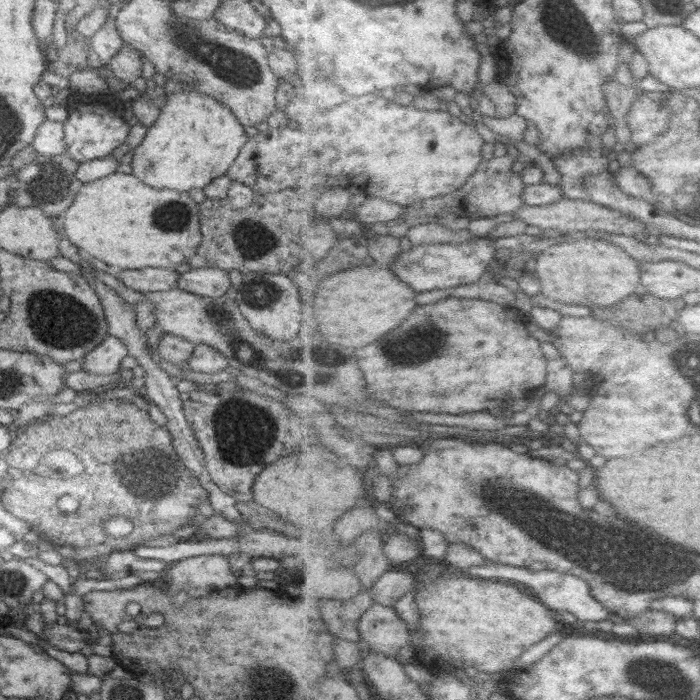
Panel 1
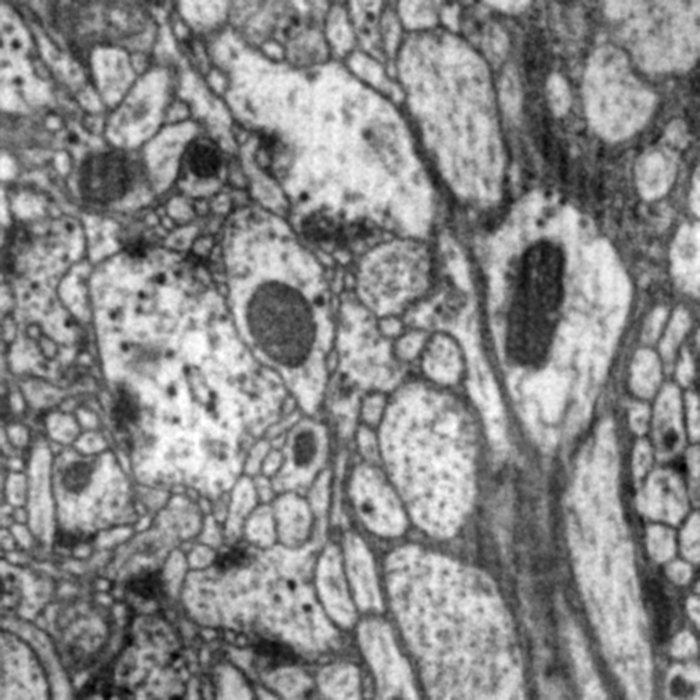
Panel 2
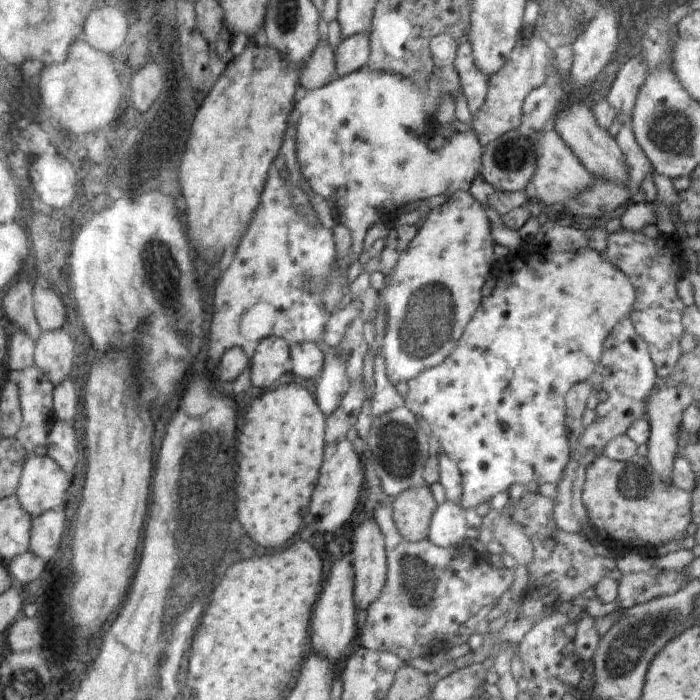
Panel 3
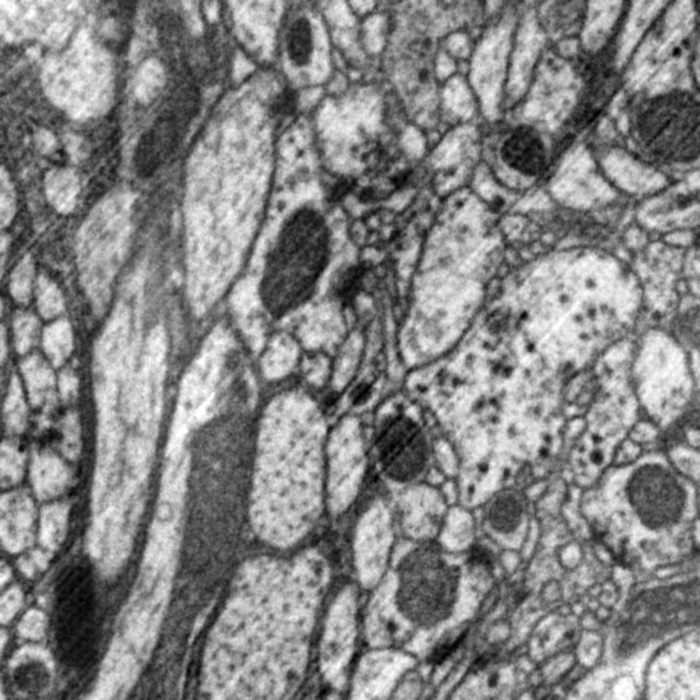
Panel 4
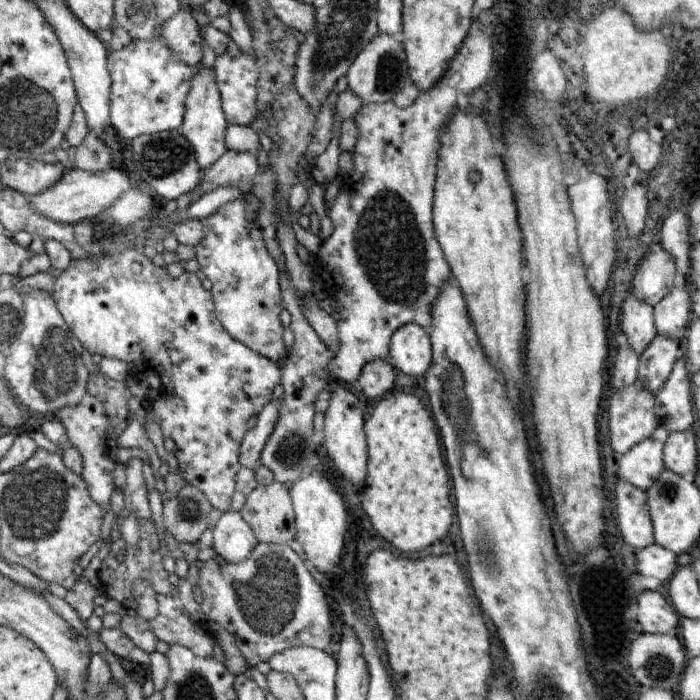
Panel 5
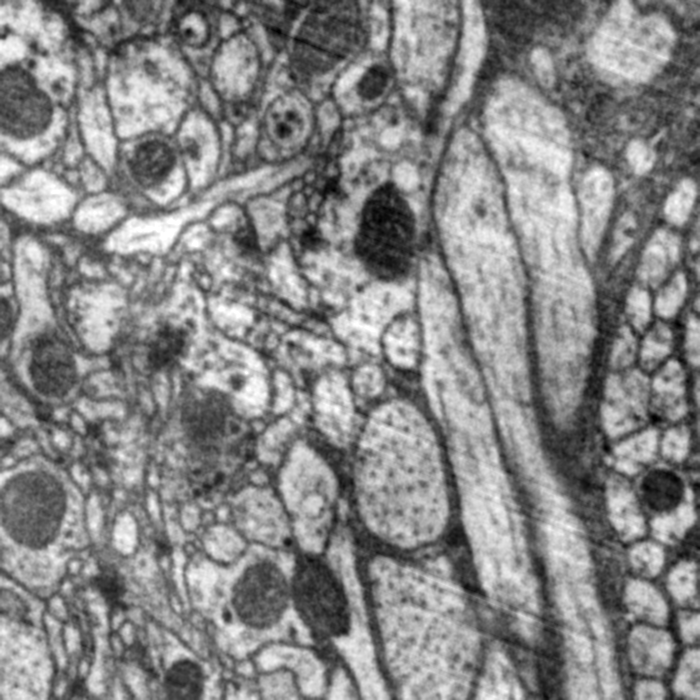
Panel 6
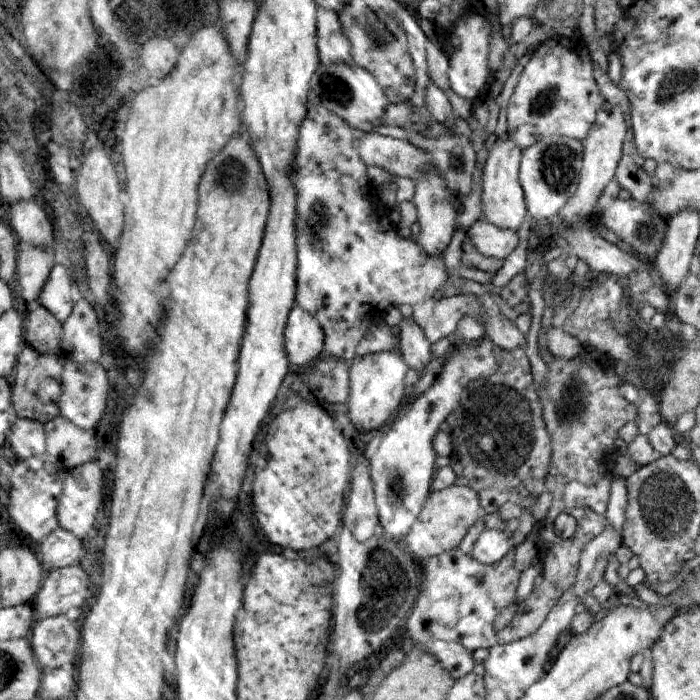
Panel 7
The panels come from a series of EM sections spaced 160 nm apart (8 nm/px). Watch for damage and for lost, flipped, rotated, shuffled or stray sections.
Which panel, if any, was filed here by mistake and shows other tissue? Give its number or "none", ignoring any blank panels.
1

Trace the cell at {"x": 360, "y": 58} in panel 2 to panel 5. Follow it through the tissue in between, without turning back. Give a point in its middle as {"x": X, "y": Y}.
{"x": 298, "y": 16}

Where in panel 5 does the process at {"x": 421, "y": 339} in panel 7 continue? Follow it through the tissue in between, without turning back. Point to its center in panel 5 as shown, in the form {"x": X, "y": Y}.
{"x": 249, "y": 452}

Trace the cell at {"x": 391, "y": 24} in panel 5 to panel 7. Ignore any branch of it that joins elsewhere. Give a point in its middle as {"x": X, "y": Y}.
{"x": 335, "y": 46}

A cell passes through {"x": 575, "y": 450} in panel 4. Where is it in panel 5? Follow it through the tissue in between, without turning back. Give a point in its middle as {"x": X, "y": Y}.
{"x": 87, "y": 427}

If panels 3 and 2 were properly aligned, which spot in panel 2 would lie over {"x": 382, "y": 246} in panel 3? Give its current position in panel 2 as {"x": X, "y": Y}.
{"x": 317, "y": 246}

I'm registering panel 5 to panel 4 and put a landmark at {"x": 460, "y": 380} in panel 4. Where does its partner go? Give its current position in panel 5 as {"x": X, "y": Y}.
{"x": 239, "y": 380}

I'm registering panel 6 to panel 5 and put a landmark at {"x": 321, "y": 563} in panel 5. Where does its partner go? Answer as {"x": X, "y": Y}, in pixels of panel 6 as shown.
{"x": 321, "y": 563}

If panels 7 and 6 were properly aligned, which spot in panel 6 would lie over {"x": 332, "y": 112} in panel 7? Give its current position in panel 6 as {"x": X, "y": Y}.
{"x": 367, "y": 112}

